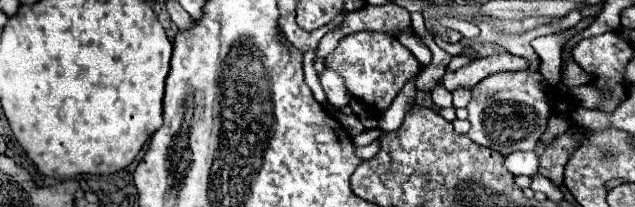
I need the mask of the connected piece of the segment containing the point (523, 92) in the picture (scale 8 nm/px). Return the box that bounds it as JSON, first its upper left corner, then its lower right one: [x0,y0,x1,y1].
[468,72,552,154]

